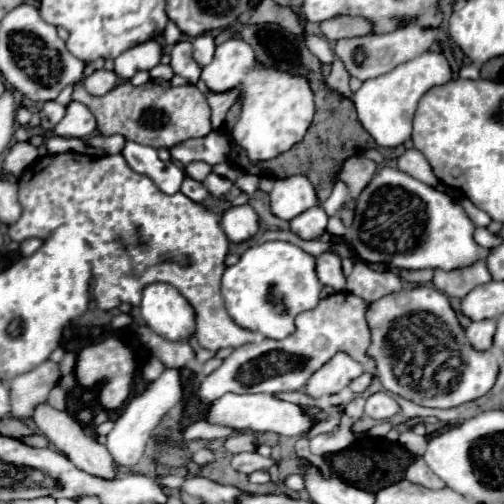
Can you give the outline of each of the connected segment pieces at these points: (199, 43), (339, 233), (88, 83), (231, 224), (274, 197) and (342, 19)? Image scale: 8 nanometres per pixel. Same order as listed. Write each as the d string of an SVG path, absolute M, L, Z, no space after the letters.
M200 35L200 37L196 37L196 39L192 41L192 45L194 45L192 57L194 57L202 67L208 65L208 63L212 61L212 57L214 57L214 51L216 51L214 37L212 37L212 35Z
M332 215L332 217L328 219L326 231L328 231L330 235L334 235L334 237L344 237L344 233L346 233L346 227L342 225L342 221L340 221L340 217L338 217L338 215Z
M104 69L94 71L94 73L92 73L90 77L86 77L86 81L84 81L86 91L88 91L90 95L98 95L98 97L110 93L116 85L118 85L118 77L116 77L116 73L112 73L112 71L104 71Z
M250 205L230 207L222 215L222 229L232 243L242 243L258 233L258 215Z
M292 175L286 179L276 179L270 191L272 213L284 221L300 215L302 211L318 203L316 189L306 175Z
M340 15L340 17L332 17L328 21L322 21L320 29L328 41L336 41L336 39L344 39L344 37L370 35L374 29L374 23L364 19L364 17Z

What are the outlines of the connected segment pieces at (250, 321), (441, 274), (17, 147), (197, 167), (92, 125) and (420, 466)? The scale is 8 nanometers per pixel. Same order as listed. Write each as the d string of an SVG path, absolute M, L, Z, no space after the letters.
M266 241L250 247L222 277L222 297L226 293L228 315L248 331L268 339L284 339L294 331L296 315L314 309L320 301L322 283L318 283L314 261L314 255L288 241Z
M478 261L470 267L464 269L454 269L454 271L434 271L434 287L442 293L446 293L446 297L464 297L466 293L470 293L474 287L484 285L490 281L490 273L486 269L484 261Z
M22 141L22 143L14 143L6 157L4 157L4 169L14 173L16 177L20 177L20 173L38 157L38 149L30 143L30 141Z
M188 163L186 165L186 175L196 181L204 181L208 173L212 173L212 165L208 163Z
M78 101L70 103L66 117L54 127L54 133L60 137L88 137L96 131L96 119L90 109Z
M416 457L416 461L406 469L406 479L410 483L416 483L416 485L422 485L422 487L428 487L428 489L442 489L444 487L444 481L438 479L430 467L424 463L422 457Z

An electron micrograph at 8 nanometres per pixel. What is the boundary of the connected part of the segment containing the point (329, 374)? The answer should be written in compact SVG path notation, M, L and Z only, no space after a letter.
M346 353L334 355L322 369L318 369L306 385L306 393L314 399L322 395L340 393L344 387L350 385L352 379L364 373L364 365L348 357Z

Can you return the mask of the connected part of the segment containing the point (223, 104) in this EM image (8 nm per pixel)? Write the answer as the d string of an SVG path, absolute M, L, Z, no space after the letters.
M199 80L196 85L208 99L210 107L212 107L212 129L220 129L224 123L224 117L228 113L228 109L232 107L232 103L238 99L238 89L230 89L224 93L214 93L210 91L204 81Z

